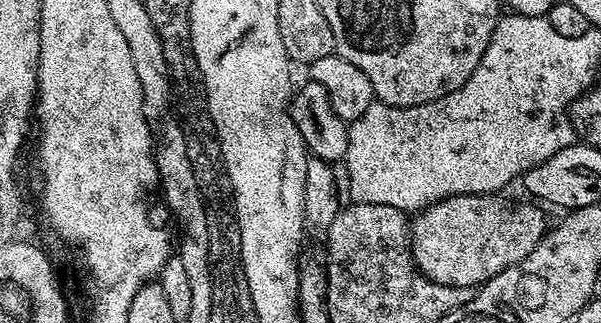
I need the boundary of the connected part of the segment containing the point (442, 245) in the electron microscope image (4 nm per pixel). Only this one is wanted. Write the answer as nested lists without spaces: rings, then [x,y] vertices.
[[[501,193],[461,194],[431,202],[426,209],[417,211],[410,227],[410,251],[414,254],[419,272],[438,284],[477,288],[492,276],[504,272],[504,268],[520,264],[520,260],[524,260],[524,256],[528,256],[528,252],[532,252],[532,248],[536,248],[536,244],[540,244],[540,240],[546,235],[548,221],[542,215],[541,205],[530,200],[509,202],[502,197],[506,196]]]

